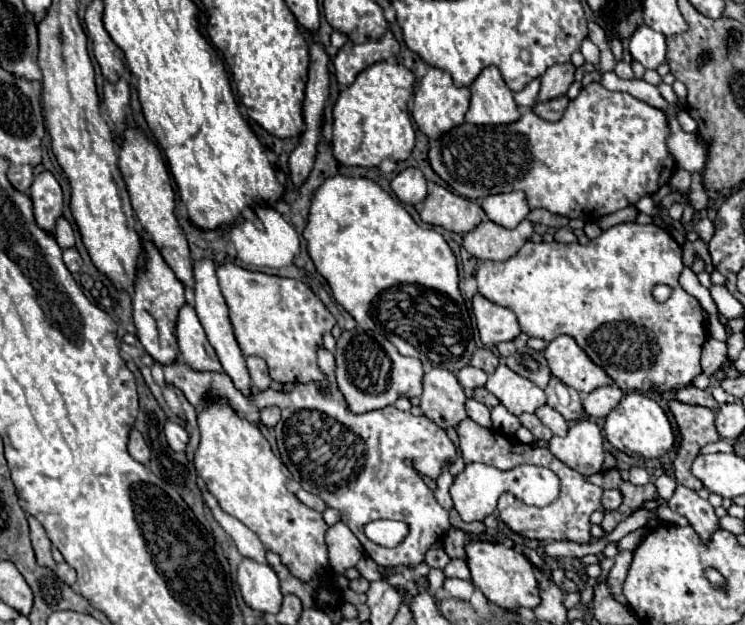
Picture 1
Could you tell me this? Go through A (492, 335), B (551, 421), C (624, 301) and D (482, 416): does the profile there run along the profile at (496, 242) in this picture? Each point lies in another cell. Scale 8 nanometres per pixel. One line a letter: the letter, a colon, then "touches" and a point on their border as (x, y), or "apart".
A: apart
B: apart
C: touches (507, 258)
D: apart

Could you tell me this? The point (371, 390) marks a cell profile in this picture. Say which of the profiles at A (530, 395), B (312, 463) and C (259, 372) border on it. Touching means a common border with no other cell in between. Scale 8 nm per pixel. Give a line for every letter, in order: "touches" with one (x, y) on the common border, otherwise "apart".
A: apart
B: touches (344, 397)
C: apart

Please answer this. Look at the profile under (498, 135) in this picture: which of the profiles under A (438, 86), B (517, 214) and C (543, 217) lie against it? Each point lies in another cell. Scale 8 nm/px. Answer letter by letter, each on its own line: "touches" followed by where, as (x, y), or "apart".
A: touches (446, 131)
B: touches (509, 192)
C: touches (551, 212)

